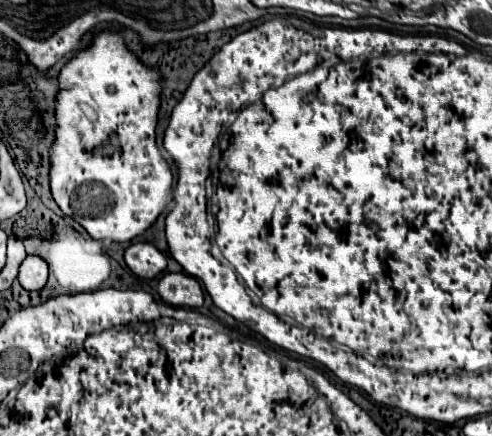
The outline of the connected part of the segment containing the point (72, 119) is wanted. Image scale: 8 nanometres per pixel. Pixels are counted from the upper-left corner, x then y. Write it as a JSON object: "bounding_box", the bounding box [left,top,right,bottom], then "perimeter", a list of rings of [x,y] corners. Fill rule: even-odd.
{"bounding_box":[51,32,173,242],"perimeter":[[[103,32],[99,34],[93,44],[85,50],[81,50],[73,60],[67,62],[67,66],[59,74],[59,94],[55,98],[57,102],[57,142],[53,142],[53,168],[51,168],[51,194],[63,214],[71,216],[75,222],[79,222],[91,238],[95,240],[113,240],[113,242],[129,242],[135,236],[143,234],[155,220],[157,216],[171,206],[171,184],[173,184],[173,174],[167,166],[167,162],[161,158],[157,144],[155,144],[155,126],[157,126],[157,110],[161,102],[161,76],[157,70],[149,70],[143,62],[139,62],[123,44],[121,36]]]}

